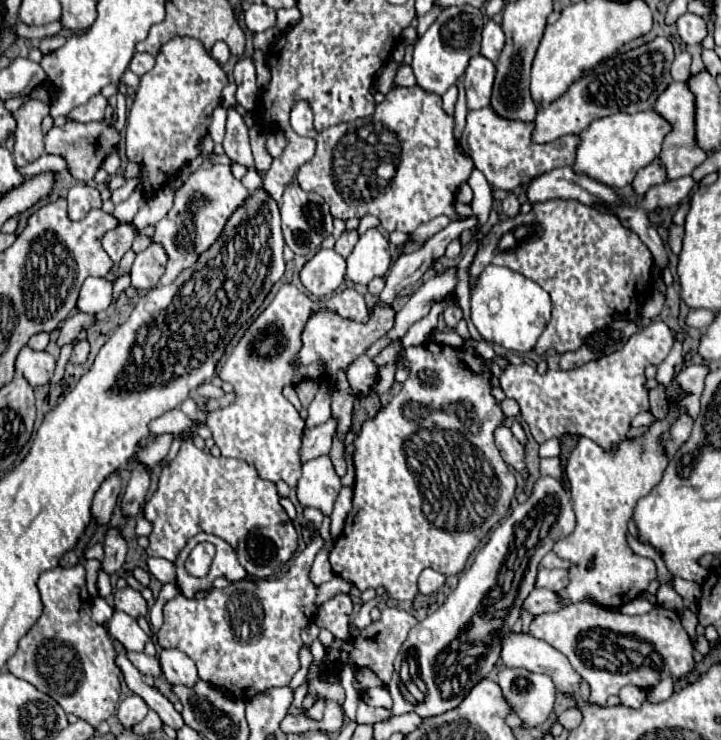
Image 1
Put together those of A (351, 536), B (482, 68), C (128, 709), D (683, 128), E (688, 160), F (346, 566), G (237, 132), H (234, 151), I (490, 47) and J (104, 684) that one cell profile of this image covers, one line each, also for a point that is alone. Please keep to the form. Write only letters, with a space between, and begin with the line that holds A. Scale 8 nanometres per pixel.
A F
B
C
D E
G H
I
J

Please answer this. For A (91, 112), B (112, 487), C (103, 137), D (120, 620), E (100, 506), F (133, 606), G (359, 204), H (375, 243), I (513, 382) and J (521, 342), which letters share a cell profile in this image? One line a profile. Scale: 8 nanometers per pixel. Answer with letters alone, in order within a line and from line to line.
A
B E
C
D
F
G
H
I
J

